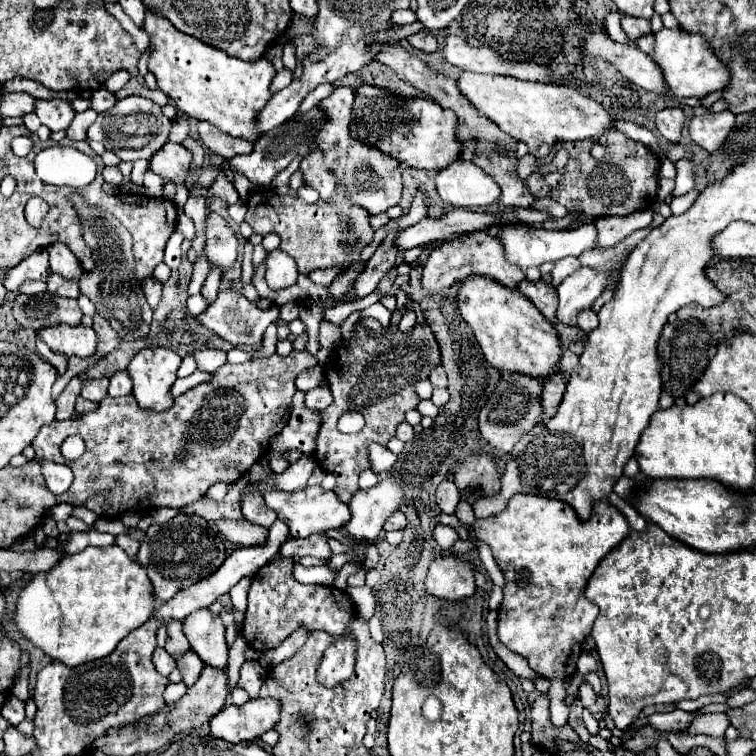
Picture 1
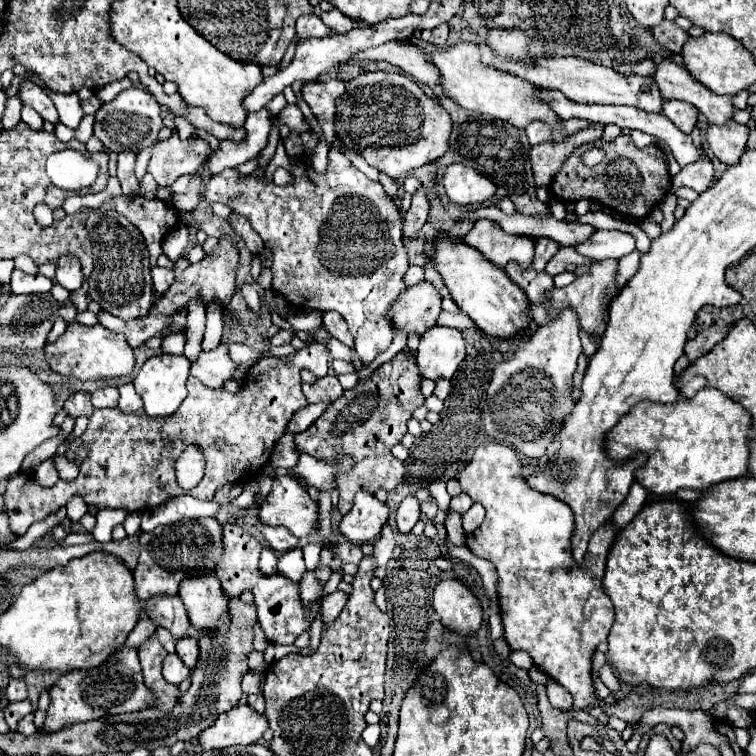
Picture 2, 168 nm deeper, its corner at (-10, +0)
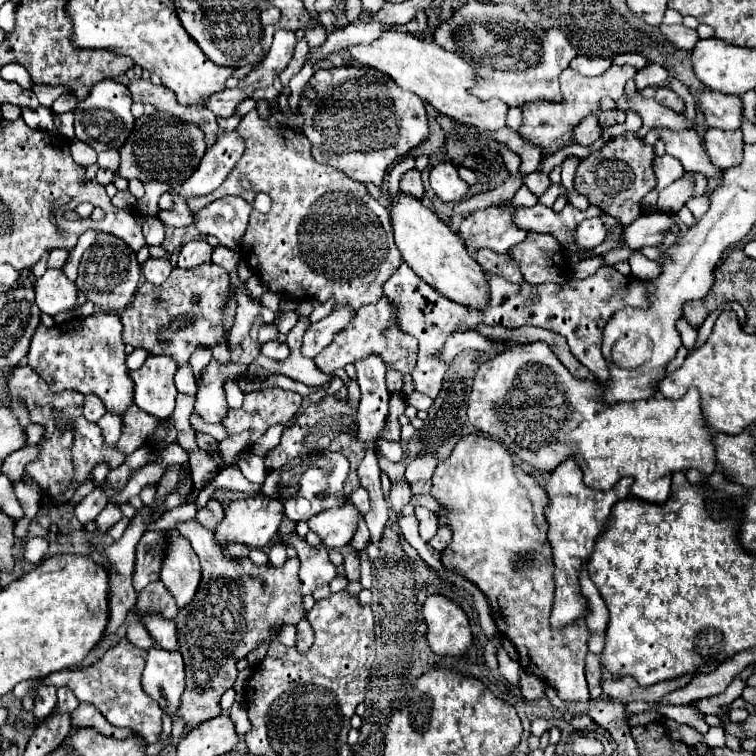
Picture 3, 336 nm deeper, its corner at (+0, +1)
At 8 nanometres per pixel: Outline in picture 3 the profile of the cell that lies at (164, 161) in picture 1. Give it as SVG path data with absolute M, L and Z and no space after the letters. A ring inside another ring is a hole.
M154 112L152 116L144 114L136 118L132 134L120 148L118 176L122 176L124 180L138 178L144 184L146 194L142 200L138 200L138 210L144 216L154 216L158 212L160 196L164 192L176 192L198 168L204 152L204 132L194 122L182 122L180 118L166 112Z

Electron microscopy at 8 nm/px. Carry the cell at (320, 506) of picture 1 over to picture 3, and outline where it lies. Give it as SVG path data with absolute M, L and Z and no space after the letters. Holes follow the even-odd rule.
M254 494L254 496L242 498L242 500L230 500L228 508L224 510L222 522L214 530L216 544L220 548L224 548L228 544L244 544L250 548L264 548L278 532L280 520L282 520L282 504L274 502L272 498L266 498L264 494Z

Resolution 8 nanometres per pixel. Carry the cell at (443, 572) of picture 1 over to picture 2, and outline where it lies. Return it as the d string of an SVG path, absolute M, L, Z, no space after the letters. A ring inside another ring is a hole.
M442 579L434 587L432 607L440 615L440 621L460 635L476 633L482 623L478 597L458 579Z

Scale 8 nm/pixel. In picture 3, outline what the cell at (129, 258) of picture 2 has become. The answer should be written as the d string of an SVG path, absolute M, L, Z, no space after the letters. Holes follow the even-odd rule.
M98 234L96 242L84 252L78 268L76 288L96 306L100 306L106 312L122 312L126 306L130 306L130 298L134 296L134 290L138 288L140 280L140 266L136 262L136 252L128 248L120 238L112 234Z

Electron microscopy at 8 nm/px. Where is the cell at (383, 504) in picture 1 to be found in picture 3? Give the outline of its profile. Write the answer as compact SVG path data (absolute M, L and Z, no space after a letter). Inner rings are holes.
M346 504L342 508L324 510L312 516L306 524L312 532L320 536L326 548L342 548L350 544L358 520L360 520L358 510L354 510L352 504Z

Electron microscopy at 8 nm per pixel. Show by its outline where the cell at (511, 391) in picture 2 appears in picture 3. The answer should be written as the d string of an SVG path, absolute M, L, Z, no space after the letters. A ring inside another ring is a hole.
M532 342L526 346L514 346L506 354L500 354L480 364L472 382L468 420L482 434L500 440L506 450L510 450L522 462L530 464L536 470L552 472L568 458L574 458L584 472L584 484L588 488L610 490L620 478L632 476L632 494L654 504L662 504L670 496L672 472L690 468L698 468L704 474L714 472L716 458L714 444L710 442L714 432L708 430L704 422L702 408L698 402L698 390L690 388L680 400L648 398L632 404L606 404L602 400L602 386L598 386L596 380L574 378L544 342Z

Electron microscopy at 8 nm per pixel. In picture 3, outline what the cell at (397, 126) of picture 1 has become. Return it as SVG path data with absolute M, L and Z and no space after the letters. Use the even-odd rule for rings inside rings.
M340 66L330 70L316 70L308 84L316 88L316 94L314 98L306 98L302 94L298 112L304 116L304 134L312 144L310 152L314 160L318 164L328 164L342 170L346 176L360 184L372 182L374 186L380 186L390 164L396 158L406 156L414 146L428 138L424 102L414 92L398 90L398 86L394 86L394 82L386 78L386 74L378 74L378 70L370 66Z

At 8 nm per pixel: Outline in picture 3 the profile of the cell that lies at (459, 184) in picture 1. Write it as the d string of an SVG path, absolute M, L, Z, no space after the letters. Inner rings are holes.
M448 160L436 162L432 166L430 186L436 192L436 196L444 202L460 202L468 192L468 184L458 176L456 166Z

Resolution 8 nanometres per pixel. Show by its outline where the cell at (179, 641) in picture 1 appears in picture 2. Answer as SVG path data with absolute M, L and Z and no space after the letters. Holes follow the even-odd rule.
M156 595L144 603L144 609L148 617L154 619L160 627L168 629L174 639L184 639L190 635L190 621L180 597Z

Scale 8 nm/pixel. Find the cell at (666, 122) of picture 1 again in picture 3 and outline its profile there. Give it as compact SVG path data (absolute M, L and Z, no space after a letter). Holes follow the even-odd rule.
M664 86L664 88L660 88L660 90L656 92L654 100L656 100L658 104L662 104L662 106L666 106L666 108L674 110L674 112L678 112L678 114L682 114L682 112L684 112L684 100L682 100L676 92L668 90L666 86Z

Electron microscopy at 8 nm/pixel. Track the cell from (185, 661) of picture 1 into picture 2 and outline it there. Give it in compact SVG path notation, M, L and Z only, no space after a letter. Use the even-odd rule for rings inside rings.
M194 635L184 637L184 639L178 639L176 641L176 653L178 653L178 657L184 661L184 665L188 669L194 669L196 663L198 663L198 657L200 657L198 639Z

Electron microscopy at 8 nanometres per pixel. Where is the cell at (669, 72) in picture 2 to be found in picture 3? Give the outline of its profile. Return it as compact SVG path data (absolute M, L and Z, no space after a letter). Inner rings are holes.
M704 90L698 94L700 108L708 126L720 130L740 130L744 114L740 96L728 96L714 90Z

